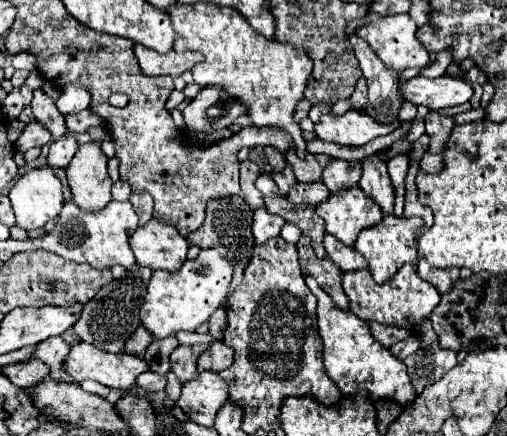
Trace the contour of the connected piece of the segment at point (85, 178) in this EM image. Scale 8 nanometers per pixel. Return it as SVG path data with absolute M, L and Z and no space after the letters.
M92 141L78 147L78 153L66 169L66 177L76 205L84 211L102 209L112 201L108 159L98 143Z

